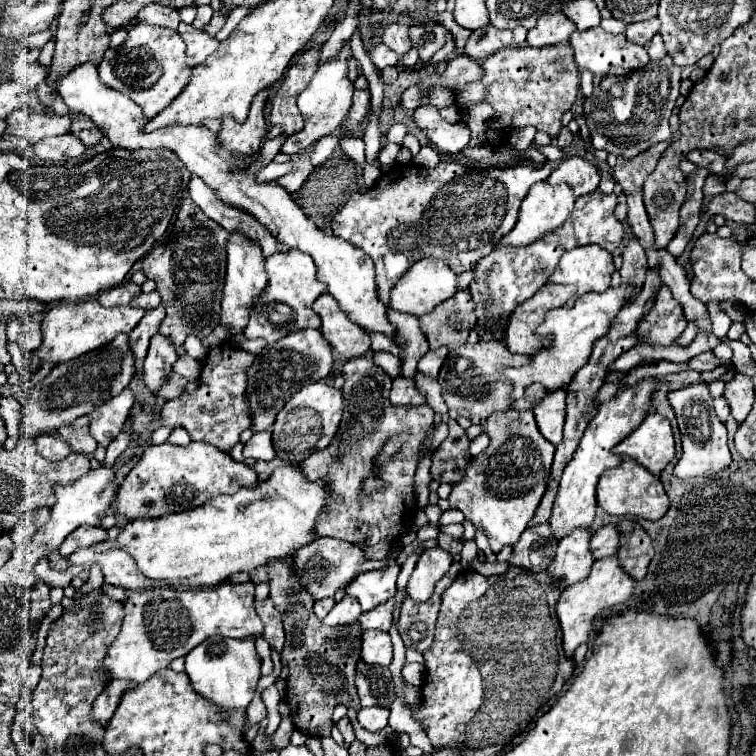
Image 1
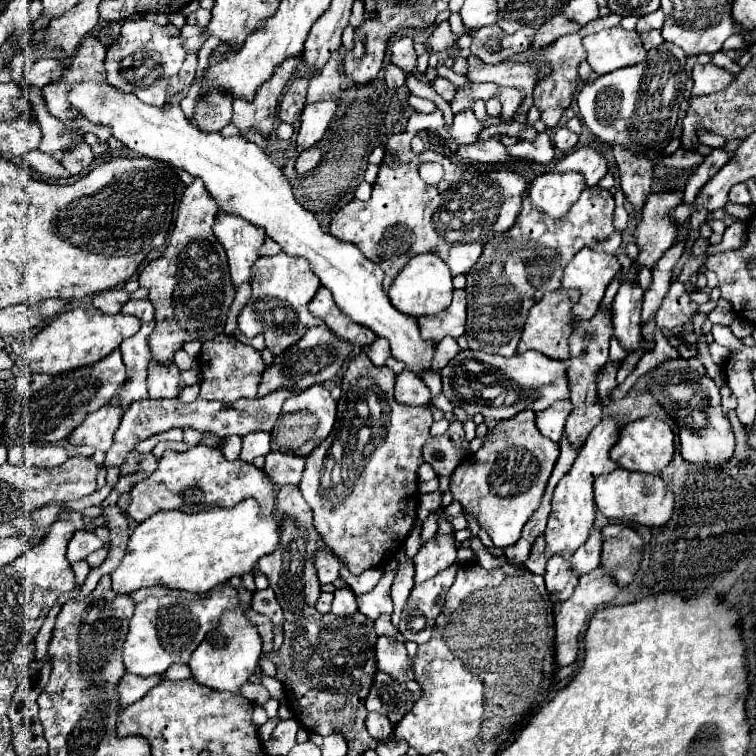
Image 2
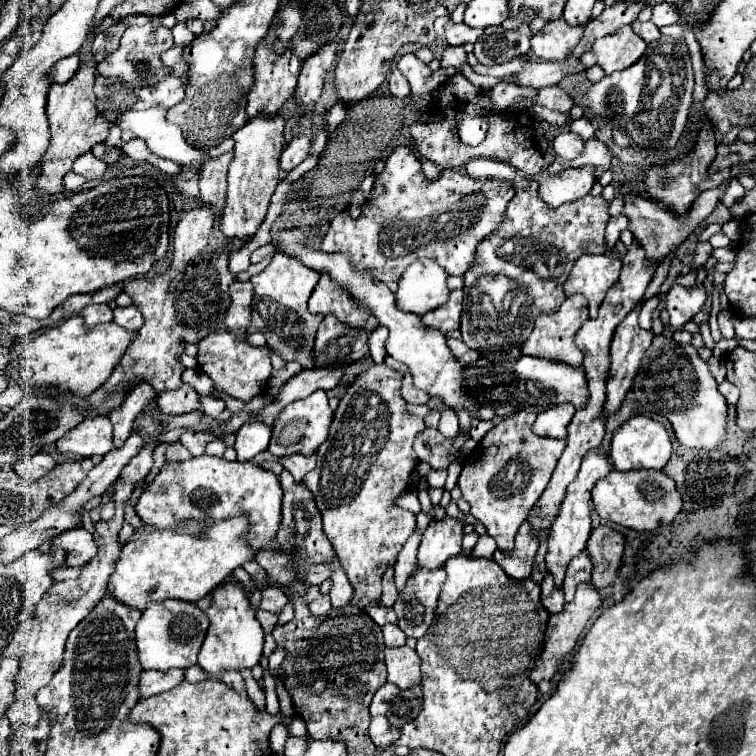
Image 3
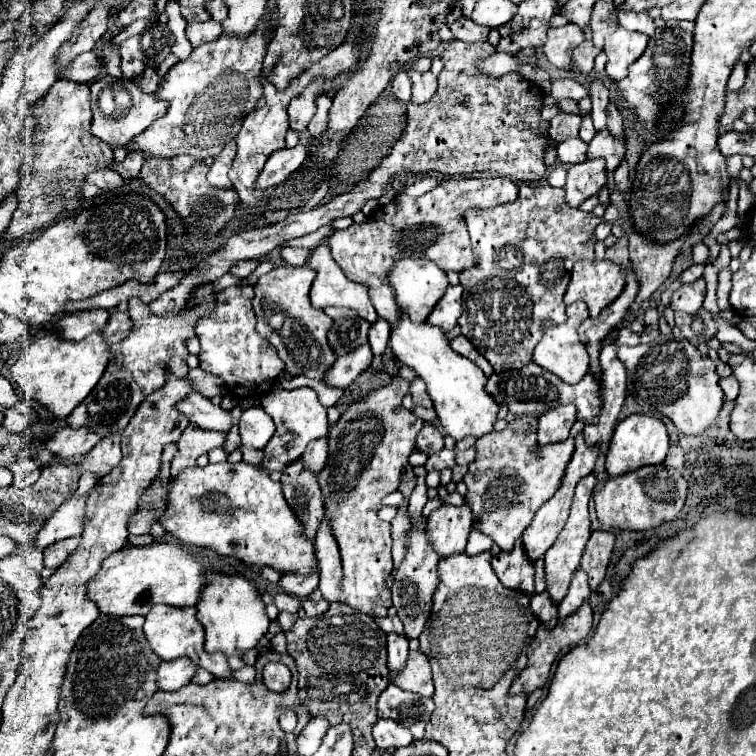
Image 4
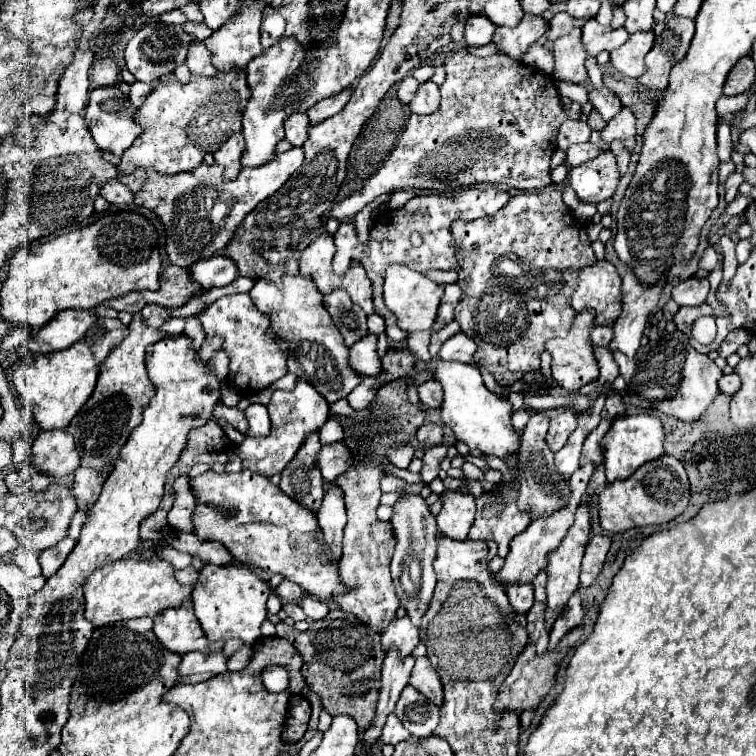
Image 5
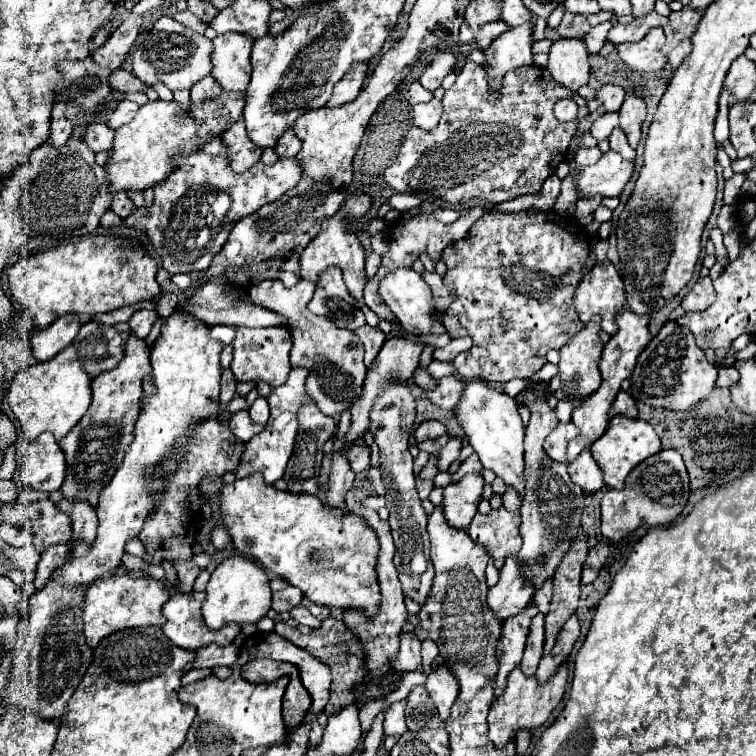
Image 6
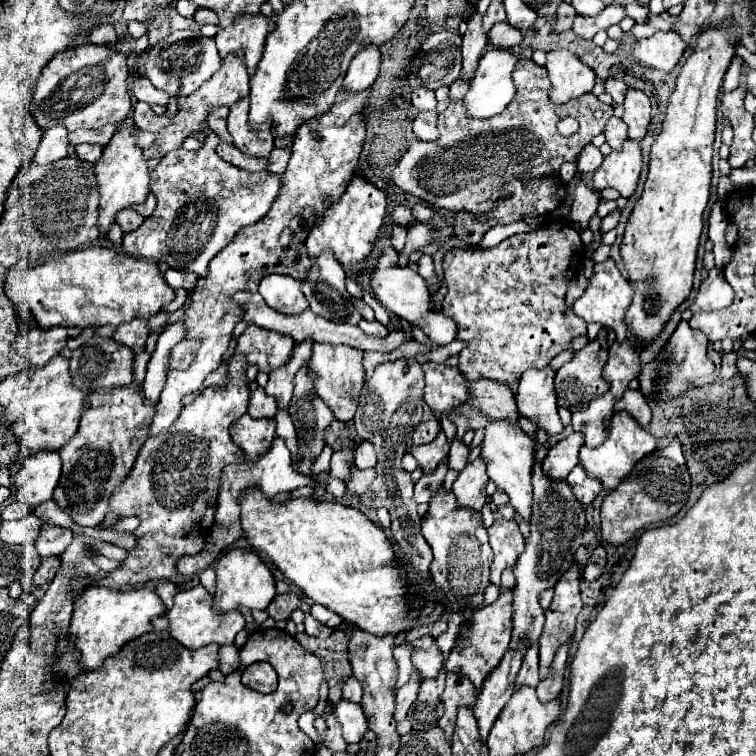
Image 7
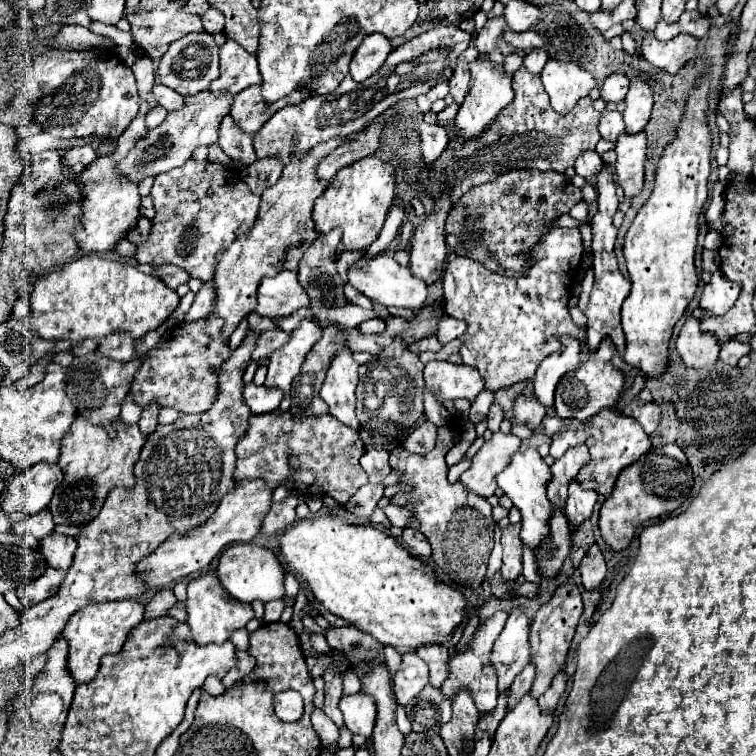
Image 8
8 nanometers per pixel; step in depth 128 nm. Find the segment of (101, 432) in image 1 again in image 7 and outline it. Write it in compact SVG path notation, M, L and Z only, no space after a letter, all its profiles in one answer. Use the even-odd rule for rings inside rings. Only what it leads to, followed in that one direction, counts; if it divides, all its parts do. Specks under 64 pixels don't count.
M40 450L26 458L26 464L14 476L14 498L38 506L52 498L52 492L60 480L62 460L58 452Z

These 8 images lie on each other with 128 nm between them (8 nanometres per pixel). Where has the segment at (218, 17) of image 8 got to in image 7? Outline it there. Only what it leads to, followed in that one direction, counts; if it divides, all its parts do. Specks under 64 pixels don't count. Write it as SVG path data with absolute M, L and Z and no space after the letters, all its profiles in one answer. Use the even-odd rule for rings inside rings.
M198 8L198 10L194 12L194 20L196 20L200 26L204 26L204 24L218 24L216 12L212 12L212 10L208 10L208 8Z

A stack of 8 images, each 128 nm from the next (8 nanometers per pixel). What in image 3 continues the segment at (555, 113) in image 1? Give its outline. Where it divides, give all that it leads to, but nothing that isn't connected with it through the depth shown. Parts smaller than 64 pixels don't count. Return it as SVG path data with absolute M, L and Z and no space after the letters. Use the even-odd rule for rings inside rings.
M616 2L614 6L608 6L598 18L590 20L586 26L584 26L584 36L580 40L580 44L576 44L576 48L572 48L572 52L568 54L570 58L580 58L584 52L590 52L592 48L592 42L604 34L610 34L610 32L616 32L618 28L626 26L626 24L632 24L640 10L644 8L644 4L622 4L622 2Z

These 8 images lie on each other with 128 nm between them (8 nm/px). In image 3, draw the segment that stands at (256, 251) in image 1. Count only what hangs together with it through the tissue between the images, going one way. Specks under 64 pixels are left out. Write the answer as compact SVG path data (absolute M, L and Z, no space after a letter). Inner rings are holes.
M254 116L242 128L238 128L232 136L236 142L234 160L230 162L230 168L228 168L226 206L224 206L222 218L220 218L220 232L228 238L230 248L232 248L234 240L248 242L256 234L256 230L260 228L260 224L266 216L270 196L278 184L278 174L276 174L276 182L274 182L270 172L278 170L278 158L280 158L282 146L284 146L282 130L284 130L284 120L276 120L276 118L270 120L264 116ZM248 198L250 198L250 206L248 206Z

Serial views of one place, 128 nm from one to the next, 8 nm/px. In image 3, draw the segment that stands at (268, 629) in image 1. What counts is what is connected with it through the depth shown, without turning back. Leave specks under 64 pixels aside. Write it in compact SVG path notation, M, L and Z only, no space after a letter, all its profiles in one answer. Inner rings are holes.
M266 588L266 590L262 590L262 600L260 600L260 604L258 604L258 608L262 608L262 610L268 610L268 612L272 612L272 614L280 614L280 610L286 606L286 596L284 596L284 592L280 590L280 588Z

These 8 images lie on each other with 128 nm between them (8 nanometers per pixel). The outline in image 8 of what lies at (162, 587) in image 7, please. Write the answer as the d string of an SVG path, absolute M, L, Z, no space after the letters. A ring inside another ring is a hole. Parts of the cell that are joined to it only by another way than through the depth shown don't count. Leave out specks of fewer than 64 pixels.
M162 588L155 596L148 602L146 608L146 618L158 618L158 616L168 616L170 608L176 604L174 592L172 588Z

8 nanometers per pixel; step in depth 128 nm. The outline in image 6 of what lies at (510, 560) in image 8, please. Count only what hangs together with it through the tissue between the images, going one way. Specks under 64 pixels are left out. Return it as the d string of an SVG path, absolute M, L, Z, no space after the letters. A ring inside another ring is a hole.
M504 506L490 510L488 514L476 514L470 524L470 538L478 544L486 544L492 558L506 558L520 550L520 516L508 512Z

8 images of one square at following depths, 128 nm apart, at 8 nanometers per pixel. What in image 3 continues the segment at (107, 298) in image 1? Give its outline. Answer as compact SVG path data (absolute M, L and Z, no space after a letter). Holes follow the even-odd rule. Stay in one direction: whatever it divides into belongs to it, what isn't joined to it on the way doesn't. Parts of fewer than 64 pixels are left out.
M92 304L92 306L86 306L80 316L84 318L84 322L88 326L92 324L100 324L100 322L110 322L112 320L112 308L108 304Z

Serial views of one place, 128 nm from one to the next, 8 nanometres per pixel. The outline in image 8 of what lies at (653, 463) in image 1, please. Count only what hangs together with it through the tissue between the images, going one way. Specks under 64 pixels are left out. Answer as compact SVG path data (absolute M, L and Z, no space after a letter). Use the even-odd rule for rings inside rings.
M612 408L600 410L584 426L578 424L578 420L574 420L572 426L568 428L568 442L570 442L568 446L572 446L574 442L582 442L582 444L588 446L590 462L578 472L578 478L580 478L584 488L592 488L592 490L596 490L598 494L604 494L604 496L608 496L612 492L618 474L624 468L628 468L632 462L636 462L642 454L646 454L652 446L648 434L640 428L640 424L636 424L636 420L616 412Z

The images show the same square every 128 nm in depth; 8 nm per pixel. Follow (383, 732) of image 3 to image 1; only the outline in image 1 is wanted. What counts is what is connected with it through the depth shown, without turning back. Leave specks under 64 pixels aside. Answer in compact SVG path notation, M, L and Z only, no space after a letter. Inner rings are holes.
M370 706L370 708L360 708L358 710L358 724L370 732L378 732L382 728L388 726L388 708L380 708L380 706Z

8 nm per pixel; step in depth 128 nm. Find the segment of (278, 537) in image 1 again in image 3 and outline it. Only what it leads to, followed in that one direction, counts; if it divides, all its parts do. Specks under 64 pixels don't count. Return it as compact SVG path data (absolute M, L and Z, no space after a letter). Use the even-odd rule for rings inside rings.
M234 516L222 522L210 520L202 530L202 534L186 534L186 532L178 532L178 528L158 530L148 526L146 530L134 534L122 546L122 554L116 562L116 570L110 576L110 592L126 606L132 606L138 610L144 610L146 604L152 600L166 600L166 598L196 602L204 598L210 590L214 590L218 584L222 584L222 580L230 576L232 570L244 566L254 558L256 550L248 544L246 534L248 534L248 516Z

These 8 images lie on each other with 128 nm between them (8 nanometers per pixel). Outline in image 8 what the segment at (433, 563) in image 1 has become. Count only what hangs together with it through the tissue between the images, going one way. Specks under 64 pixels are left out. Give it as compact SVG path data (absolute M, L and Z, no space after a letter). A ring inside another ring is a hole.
M496 432L472 458L472 466L460 476L460 482L478 496L492 496L496 486L494 476L508 464L510 454L520 446L520 438L514 434Z

